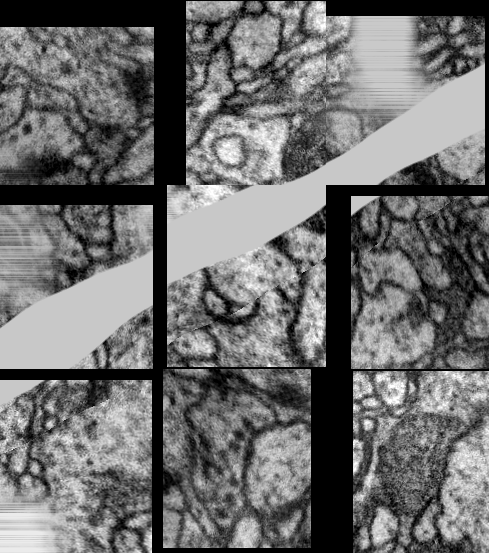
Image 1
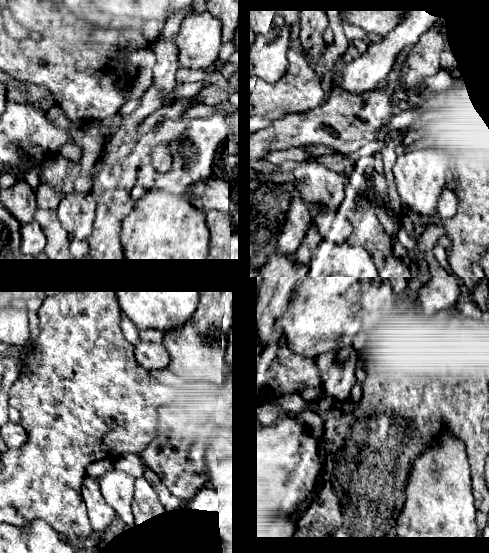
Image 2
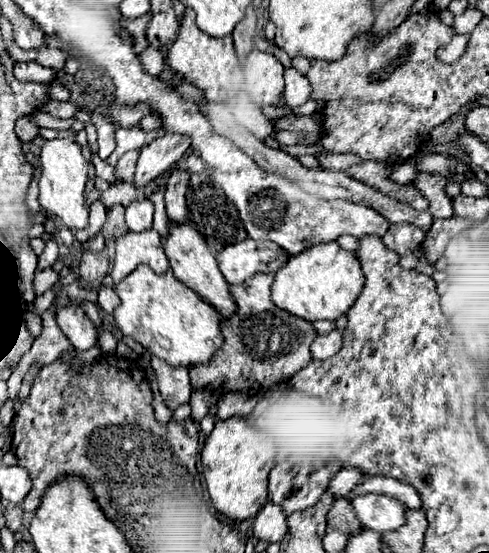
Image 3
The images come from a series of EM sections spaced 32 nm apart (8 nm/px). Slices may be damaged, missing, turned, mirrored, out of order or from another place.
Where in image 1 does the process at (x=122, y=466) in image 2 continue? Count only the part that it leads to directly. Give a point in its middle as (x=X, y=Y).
(x=170, y=496)

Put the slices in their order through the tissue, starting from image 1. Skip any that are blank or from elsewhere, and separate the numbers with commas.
1, 2, 3

